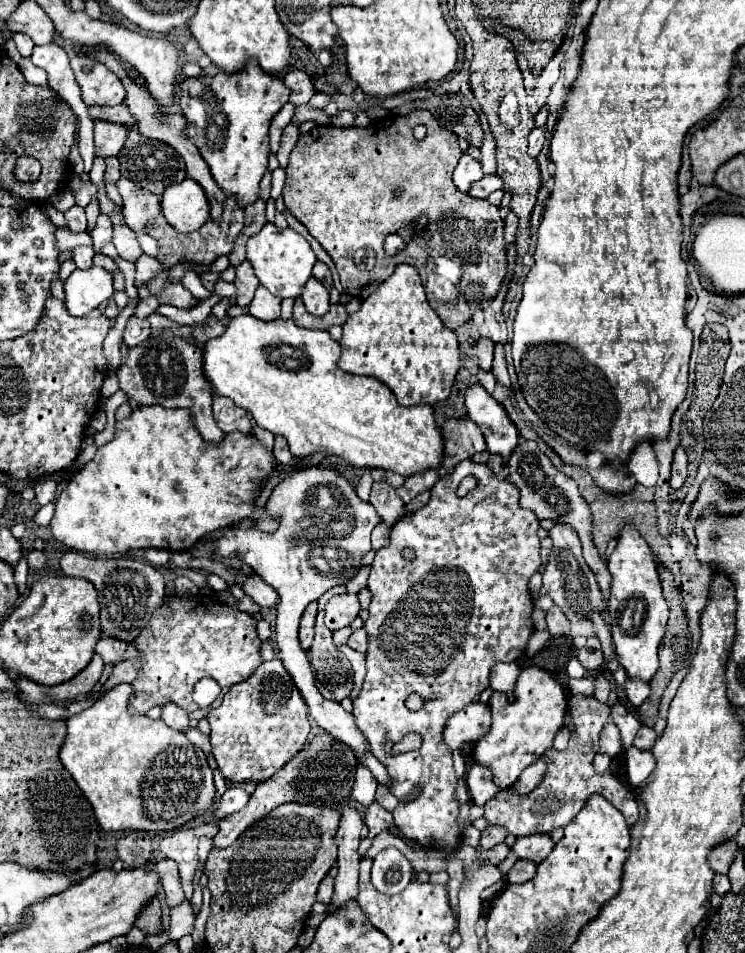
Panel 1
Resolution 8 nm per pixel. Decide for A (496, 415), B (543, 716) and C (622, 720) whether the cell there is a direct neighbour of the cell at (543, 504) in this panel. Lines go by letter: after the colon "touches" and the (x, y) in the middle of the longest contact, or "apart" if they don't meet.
A: touches (514, 449)
B: apart
C: apart

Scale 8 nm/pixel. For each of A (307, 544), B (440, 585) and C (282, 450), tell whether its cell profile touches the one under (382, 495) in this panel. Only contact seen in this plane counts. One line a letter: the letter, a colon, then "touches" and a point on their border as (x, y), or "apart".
A: touches (375, 510)
B: touches (397, 520)
C: apart

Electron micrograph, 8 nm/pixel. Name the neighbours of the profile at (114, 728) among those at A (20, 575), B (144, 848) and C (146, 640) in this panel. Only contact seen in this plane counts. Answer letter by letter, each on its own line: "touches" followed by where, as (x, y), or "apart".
A: apart
B: touches (138, 830)
C: touches (128, 701)

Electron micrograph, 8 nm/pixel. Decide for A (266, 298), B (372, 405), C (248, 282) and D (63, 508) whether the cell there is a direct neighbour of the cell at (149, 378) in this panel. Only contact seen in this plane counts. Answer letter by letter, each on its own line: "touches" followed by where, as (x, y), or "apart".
A: apart
B: touches (203, 372)
C: apart
D: touches (192, 419)

